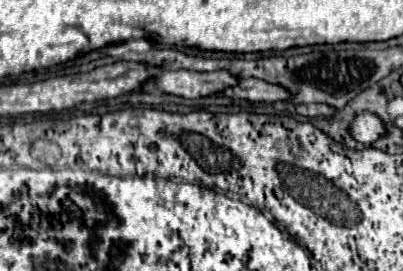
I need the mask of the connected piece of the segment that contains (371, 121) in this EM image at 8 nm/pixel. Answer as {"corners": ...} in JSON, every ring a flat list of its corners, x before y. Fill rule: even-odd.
{"corners":[[360,113,354,119,354,123,350,127,350,133,352,133,352,137,356,141,370,145,370,143,374,143,384,133,384,127,382,127,382,121,376,115,372,115,372,113]]}

